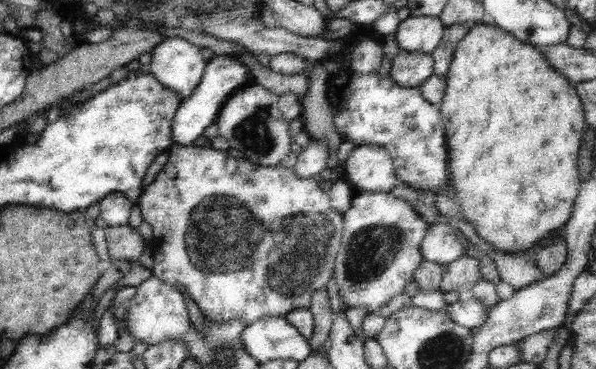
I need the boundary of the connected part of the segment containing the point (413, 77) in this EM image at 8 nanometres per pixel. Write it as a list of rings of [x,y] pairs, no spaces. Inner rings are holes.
[[[402,49],[391,61],[391,80],[401,87],[417,87],[433,74],[434,61],[430,53],[409,53]]]

